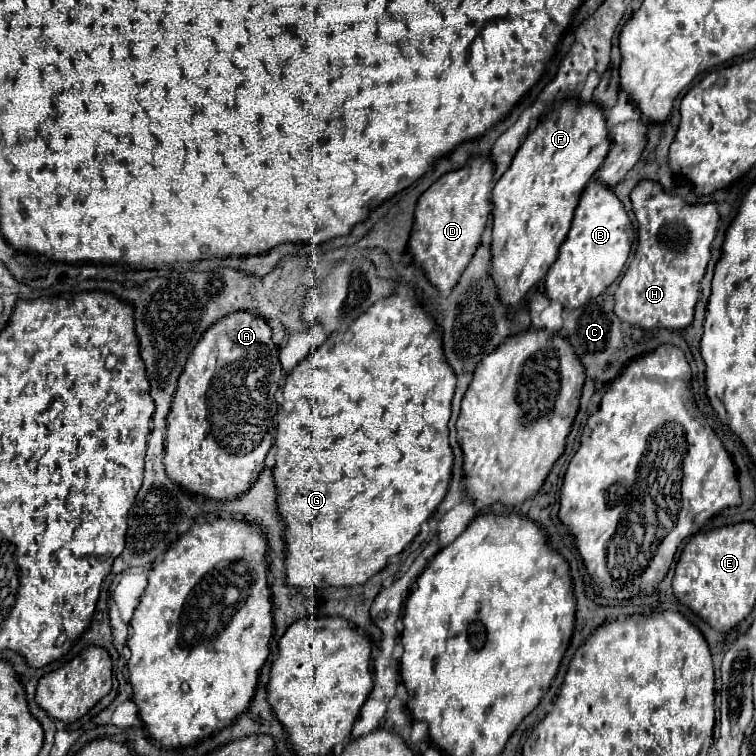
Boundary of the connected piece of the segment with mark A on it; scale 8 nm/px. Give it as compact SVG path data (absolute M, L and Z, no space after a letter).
M234 311L216 321L190 351L186 367L178 379L172 409L166 417L166 457L164 467L168 477L192 493L202 493L210 499L224 501L248 491L258 479L264 457L274 443L276 431L276 391L282 377L278 347L272 341L268 323L250 311Z

